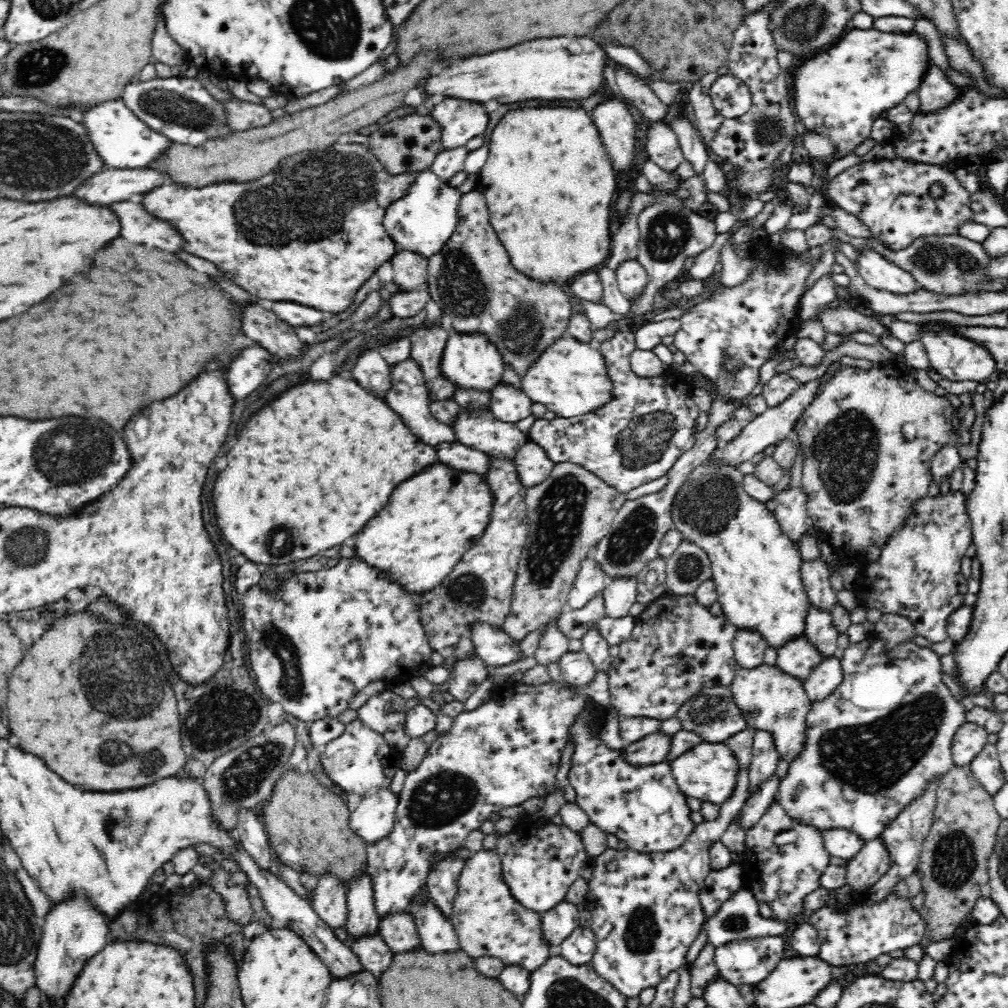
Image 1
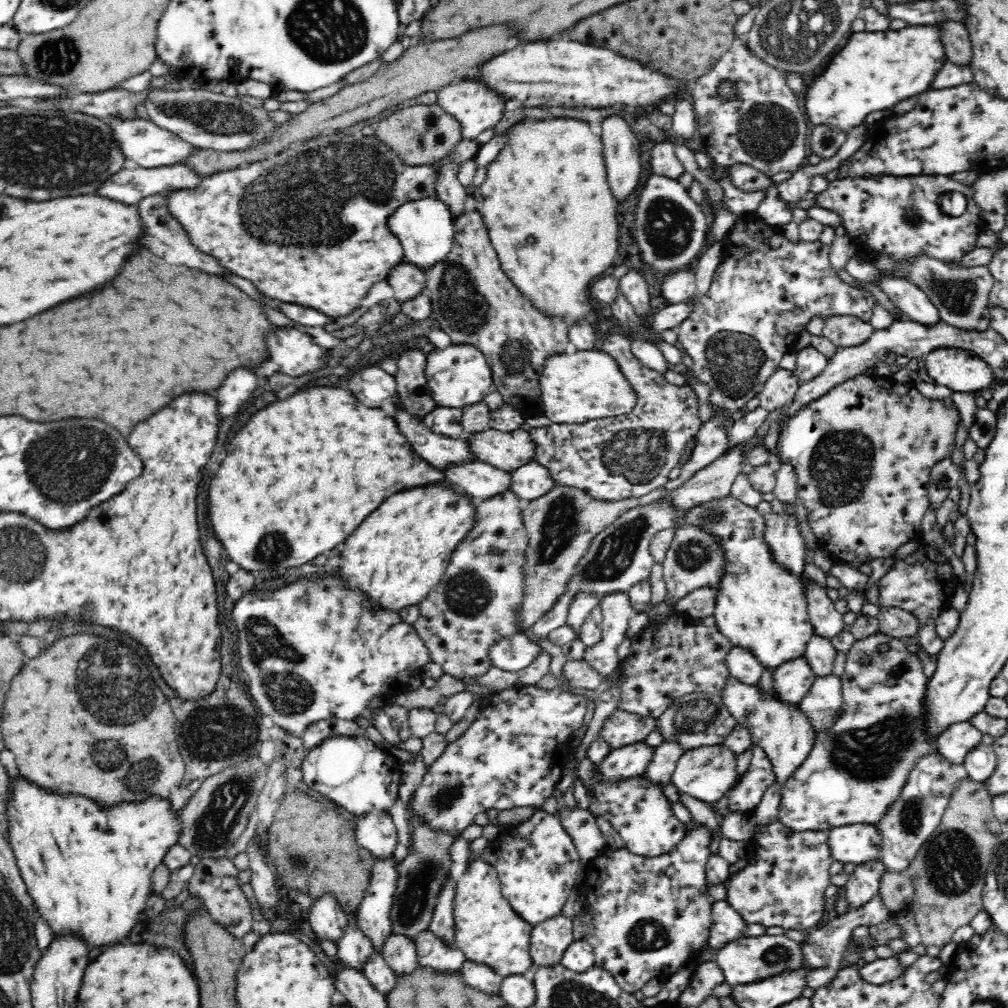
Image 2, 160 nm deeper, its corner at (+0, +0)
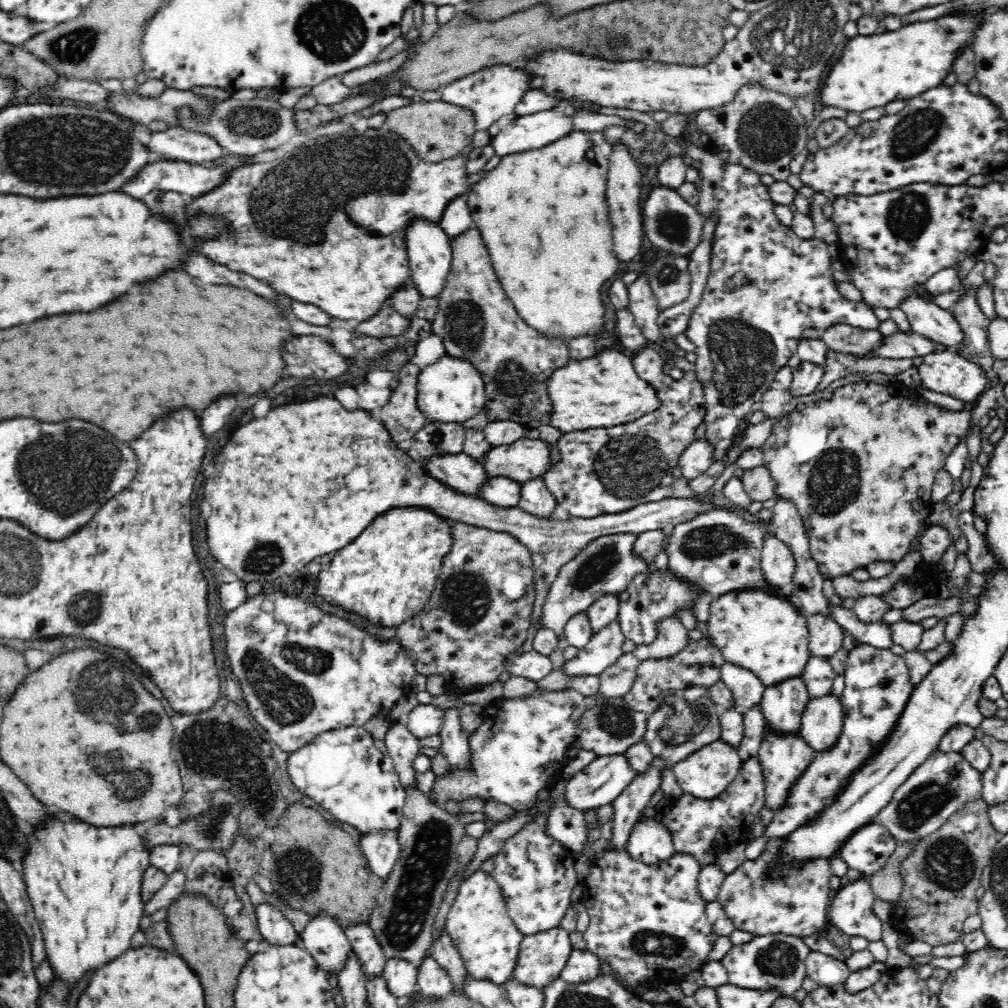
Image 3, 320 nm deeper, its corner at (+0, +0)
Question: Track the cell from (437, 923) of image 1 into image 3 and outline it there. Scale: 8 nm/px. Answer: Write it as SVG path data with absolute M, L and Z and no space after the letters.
M426 957L419 964L416 991L426 1001L435 1001L452 993L452 983L448 973L436 963L434 957Z

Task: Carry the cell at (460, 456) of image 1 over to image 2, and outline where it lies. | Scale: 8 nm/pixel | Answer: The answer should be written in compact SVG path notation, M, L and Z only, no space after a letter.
M476 459L471 463L450 467L445 480L465 491L476 501L482 501L511 490L511 474Z

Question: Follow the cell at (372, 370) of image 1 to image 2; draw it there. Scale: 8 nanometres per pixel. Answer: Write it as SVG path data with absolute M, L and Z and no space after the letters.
M381 366L364 368L356 376L352 376L348 386L364 406L378 406L388 414L394 414L392 402L397 386L395 375L384 372Z

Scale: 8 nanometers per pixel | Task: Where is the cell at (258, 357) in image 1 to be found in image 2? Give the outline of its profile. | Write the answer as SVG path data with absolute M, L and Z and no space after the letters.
M238 368L228 378L224 384L218 388L218 418L228 418L232 416L252 394L256 388L256 374L246 368Z

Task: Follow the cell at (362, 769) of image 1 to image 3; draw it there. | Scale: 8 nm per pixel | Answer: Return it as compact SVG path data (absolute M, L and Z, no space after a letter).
M348 726L314 737L306 746L290 753L286 758L286 771L292 778L292 784L302 794L318 802L318 805L330 812L338 822L350 824L362 835L376 831L398 832L407 795L392 759L374 744L372 735L364 728Z

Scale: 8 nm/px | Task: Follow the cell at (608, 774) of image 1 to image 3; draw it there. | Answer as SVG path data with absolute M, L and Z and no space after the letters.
M657 817L646 821L639 820L634 825L626 850L633 859L646 865L667 861L675 853L670 831Z

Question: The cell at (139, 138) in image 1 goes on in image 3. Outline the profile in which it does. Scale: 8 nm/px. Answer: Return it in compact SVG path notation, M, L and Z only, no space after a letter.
M170 126L164 132L151 132L149 152L160 152L172 161L198 163L221 160L226 152L218 141L205 132Z

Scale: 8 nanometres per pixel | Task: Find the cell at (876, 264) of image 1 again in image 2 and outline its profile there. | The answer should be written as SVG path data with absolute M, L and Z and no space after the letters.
M889 277L877 281L877 284L901 312L903 321L918 322L925 326L936 326L942 322L938 308L911 280Z

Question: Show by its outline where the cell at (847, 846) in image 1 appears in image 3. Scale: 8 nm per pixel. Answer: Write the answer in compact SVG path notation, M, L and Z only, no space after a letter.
M872 822L854 832L839 848L838 856L843 858L852 870L859 870L864 876L869 876L885 867L886 861L895 851L896 841L884 825Z

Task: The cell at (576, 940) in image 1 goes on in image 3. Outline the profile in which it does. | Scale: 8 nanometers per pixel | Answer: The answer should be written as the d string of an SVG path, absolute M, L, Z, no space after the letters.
M574 949L566 966L562 969L560 979L568 984L582 984L594 980L600 972L601 960L592 952Z

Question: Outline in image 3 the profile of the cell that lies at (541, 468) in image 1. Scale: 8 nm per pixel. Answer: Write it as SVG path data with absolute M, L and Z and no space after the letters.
M542 477L530 479L521 488L519 507L540 519L551 519L556 510L557 500L546 488Z

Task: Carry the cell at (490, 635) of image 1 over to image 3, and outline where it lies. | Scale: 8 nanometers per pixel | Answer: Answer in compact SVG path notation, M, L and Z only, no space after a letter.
M534 649L522 656L510 654L507 658L508 662L505 662L505 666L512 677L527 678L538 684L540 680L544 680L550 672L553 672L554 666L550 658L539 654Z

